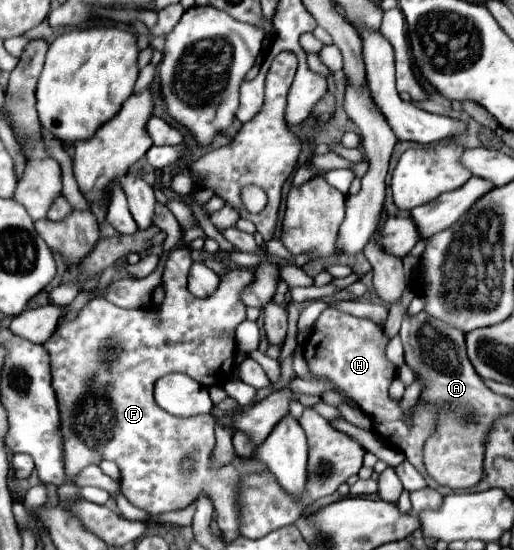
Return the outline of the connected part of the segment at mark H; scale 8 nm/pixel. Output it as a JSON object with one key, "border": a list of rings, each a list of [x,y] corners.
{"border":[[[327,308],[317,318],[313,334],[309,336],[309,340],[305,344],[303,356],[305,356],[309,370],[315,376],[331,378],[331,382],[337,388],[347,392],[347,396],[351,396],[359,404],[359,408],[373,418],[373,424],[375,424],[373,428],[383,440],[387,440],[393,446],[403,444],[403,446],[395,446],[395,448],[399,448],[407,456],[407,460],[421,472],[421,476],[425,478],[429,488],[445,492],[433,478],[429,478],[429,474],[425,472],[425,466],[423,466],[423,442],[429,438],[429,434],[435,428],[435,410],[431,406],[425,406],[419,402],[413,412],[415,424],[411,428],[405,426],[399,402],[393,402],[387,394],[387,390],[393,382],[393,374],[395,374],[393,364],[385,358],[387,342],[389,340],[385,338],[383,330],[369,318],[357,318],[351,314],[343,314],[335,308]]]}

